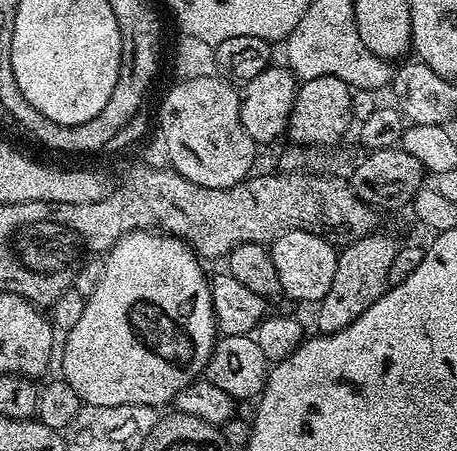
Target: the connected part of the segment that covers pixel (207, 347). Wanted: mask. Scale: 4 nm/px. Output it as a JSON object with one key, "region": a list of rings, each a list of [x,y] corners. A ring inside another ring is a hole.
{"region":[[[138,229],[134,233],[125,233],[110,252],[105,254],[104,264],[106,270],[100,285],[96,291],[86,298],[84,315],[80,315],[80,323],[72,327],[65,334],[66,346],[62,349],[62,373],[61,376],[77,391],[78,396],[88,405],[152,405],[155,407],[169,406],[174,400],[174,396],[184,387],[191,385],[193,381],[199,380],[203,376],[208,359],[214,350],[214,343],[219,336],[218,326],[214,323],[214,304],[210,294],[210,281],[208,273],[202,270],[203,262],[199,254],[195,253],[185,240],[173,235],[167,235],[162,231],[151,231],[148,229]]]}

